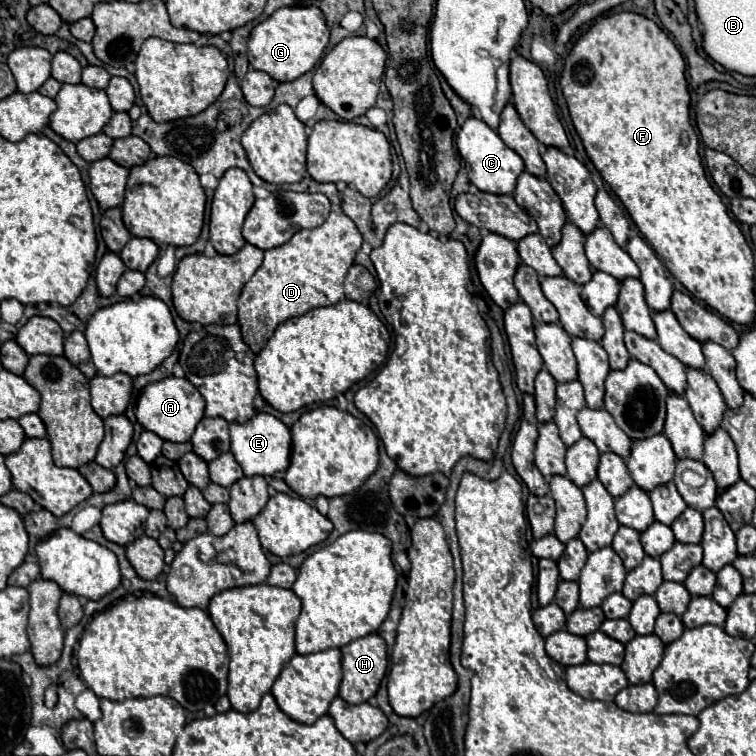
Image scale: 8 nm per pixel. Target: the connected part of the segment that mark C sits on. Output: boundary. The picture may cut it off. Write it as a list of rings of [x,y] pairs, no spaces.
[[[469,116],[461,126],[457,134],[457,150],[465,160],[470,182],[489,194],[511,194],[515,190],[517,176],[525,170],[521,156],[511,148],[507,148],[505,142],[499,138],[499,134],[493,128],[489,128],[481,118],[475,116]]]

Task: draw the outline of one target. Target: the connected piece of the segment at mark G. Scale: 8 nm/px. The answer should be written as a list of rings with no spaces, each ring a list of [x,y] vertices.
[[[315,6],[309,8],[279,8],[265,22],[251,30],[247,44],[249,64],[255,70],[267,72],[277,82],[289,82],[309,72],[323,56],[329,44],[329,28],[325,16]]]

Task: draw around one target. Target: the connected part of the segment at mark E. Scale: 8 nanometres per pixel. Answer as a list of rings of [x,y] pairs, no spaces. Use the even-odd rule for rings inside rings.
[[[255,414],[245,424],[231,424],[231,454],[243,468],[245,476],[275,476],[285,472],[291,456],[291,434],[289,428],[271,414]]]

